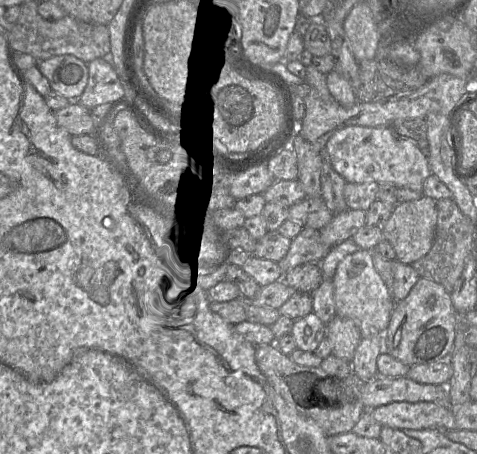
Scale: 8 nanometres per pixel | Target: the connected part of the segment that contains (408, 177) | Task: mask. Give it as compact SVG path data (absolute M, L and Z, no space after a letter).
M347 126L336 130L325 145L325 156L334 170L349 183L392 183L397 188L422 192L425 180L432 174L427 156L410 138L399 135L393 127Z

